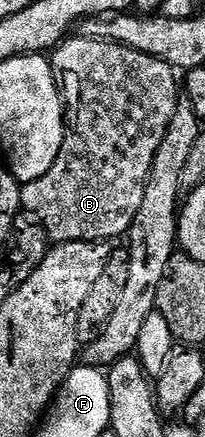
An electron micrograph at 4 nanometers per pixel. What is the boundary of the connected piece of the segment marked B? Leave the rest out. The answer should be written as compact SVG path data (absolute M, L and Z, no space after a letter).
M78 35L68 36L53 50L49 60L69 114L69 128L57 163L53 163L41 179L33 179L22 186L22 208L45 227L52 242L114 242L114 237L131 232L141 199L145 199L145 183L153 159L157 159L157 147L161 147L161 139L165 139L165 131L169 131L169 123L173 123L173 115L181 100L176 70L141 51Z

